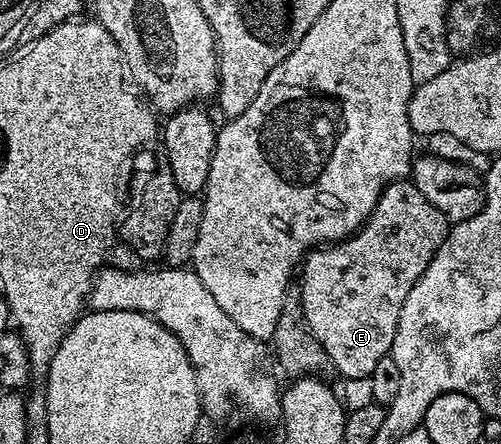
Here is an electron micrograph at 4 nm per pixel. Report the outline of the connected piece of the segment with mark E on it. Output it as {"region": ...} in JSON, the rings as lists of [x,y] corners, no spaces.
{"region":[[[414,181],[390,182],[357,233],[326,248],[316,248],[303,259],[301,300],[305,320],[321,348],[325,348],[336,371],[340,370],[347,378],[367,380],[381,359],[390,355],[405,296],[413,292],[413,284],[417,284],[425,268],[429,268],[429,260],[433,260],[437,248],[441,248],[441,244],[447,239],[448,229],[447,217],[437,208],[433,208],[429,200],[425,200],[423,193],[415,187]]]}

